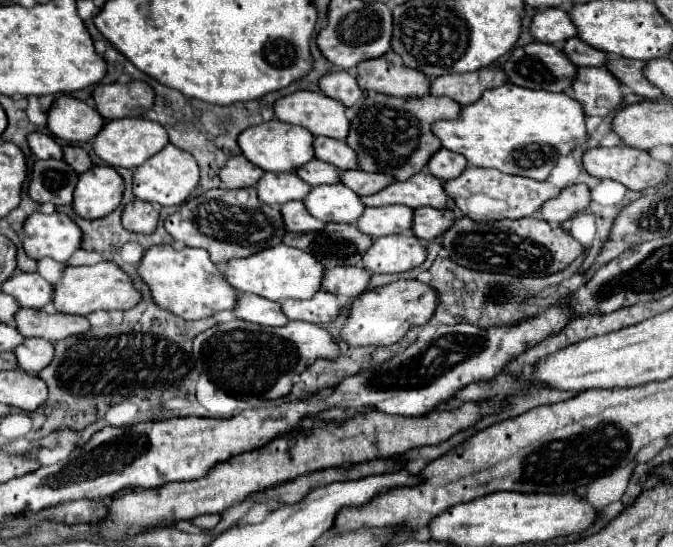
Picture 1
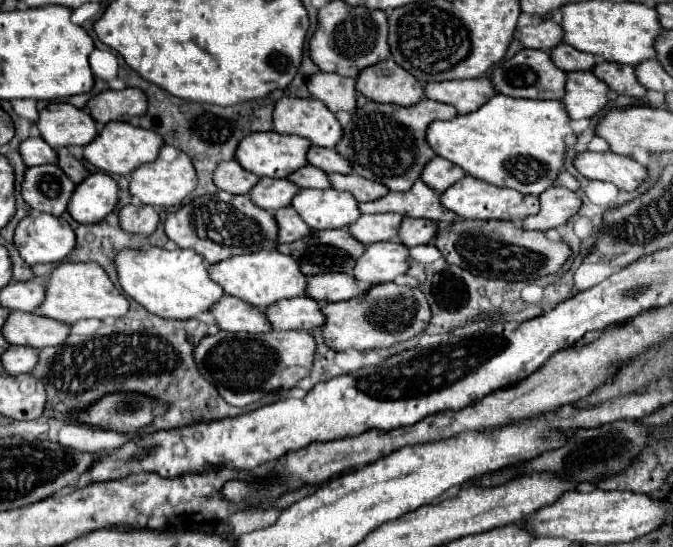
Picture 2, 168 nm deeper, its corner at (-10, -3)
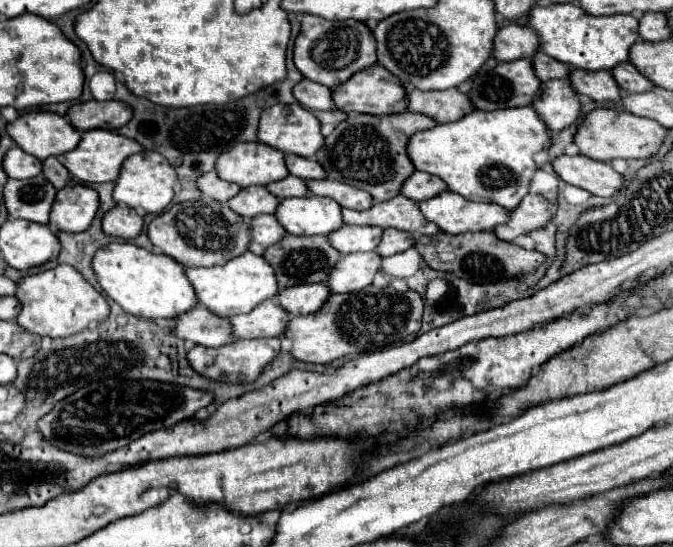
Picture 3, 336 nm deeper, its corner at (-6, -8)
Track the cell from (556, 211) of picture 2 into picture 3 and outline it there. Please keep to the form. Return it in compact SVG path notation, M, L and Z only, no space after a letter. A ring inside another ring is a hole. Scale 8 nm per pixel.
M526 195L518 207L510 211L510 219L502 223L502 227L494 227L492 233L502 241L512 241L518 235L544 227L550 219L550 201L542 195Z

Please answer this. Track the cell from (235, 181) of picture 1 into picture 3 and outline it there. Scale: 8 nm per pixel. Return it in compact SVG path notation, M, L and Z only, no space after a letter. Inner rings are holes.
M214 171L202 175L196 183L196 187L202 191L203 197L210 197L210 199L216 199L216 201L230 201L238 191L240 187L234 185L234 183L226 183L222 179L218 179L218 175Z

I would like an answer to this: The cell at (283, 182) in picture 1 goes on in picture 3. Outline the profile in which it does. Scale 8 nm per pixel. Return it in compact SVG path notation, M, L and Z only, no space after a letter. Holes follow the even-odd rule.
M244 187L236 197L228 201L228 207L238 213L242 219L252 219L262 213L274 213L280 199L274 197L266 187Z

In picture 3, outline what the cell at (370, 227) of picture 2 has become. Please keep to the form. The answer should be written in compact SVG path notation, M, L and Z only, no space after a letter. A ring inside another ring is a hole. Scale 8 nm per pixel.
M342 225L338 231L328 235L330 245L340 253L356 253L356 251L374 251L380 243L382 229L380 227L356 227Z

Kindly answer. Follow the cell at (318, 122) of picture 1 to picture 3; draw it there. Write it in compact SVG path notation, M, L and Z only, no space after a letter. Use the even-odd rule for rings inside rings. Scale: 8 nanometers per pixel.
M292 103L292 105L272 105L272 107L266 107L262 111L260 127L258 127L258 141L268 145L268 147L274 147L282 153L292 153L292 155L312 159L314 153L322 147L324 137L320 133L318 119L302 105Z

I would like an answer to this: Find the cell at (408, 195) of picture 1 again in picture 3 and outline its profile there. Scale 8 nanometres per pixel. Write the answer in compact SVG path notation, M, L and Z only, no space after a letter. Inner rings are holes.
M396 195L390 201L374 203L366 211L342 211L342 219L346 225L376 225L376 227L394 227L400 231L410 231L414 235L434 235L438 233L438 227L430 223L418 205L404 195Z

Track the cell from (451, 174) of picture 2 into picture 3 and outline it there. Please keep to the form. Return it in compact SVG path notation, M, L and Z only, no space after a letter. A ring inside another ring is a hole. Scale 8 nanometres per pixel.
M414 171L402 185L400 193L404 193L408 199L412 201L424 201L430 199L434 195L438 195L442 189L446 189L446 183L442 183L442 179L422 173L422 171Z

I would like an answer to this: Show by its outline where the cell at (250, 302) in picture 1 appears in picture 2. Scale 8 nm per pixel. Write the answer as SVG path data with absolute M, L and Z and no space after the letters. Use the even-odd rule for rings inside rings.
M230 296L222 298L216 306L212 306L212 314L216 316L220 330L252 332L252 334L270 330L270 326L266 326L266 318L262 318L262 308L250 306L240 298Z

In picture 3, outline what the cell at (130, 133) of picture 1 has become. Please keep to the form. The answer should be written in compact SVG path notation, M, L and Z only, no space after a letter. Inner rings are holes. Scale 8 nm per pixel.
M92 129L92 131L82 131L82 139L80 139L78 147L74 151L62 155L62 165L68 169L68 173L74 179L78 179L86 185L108 183L108 181L114 181L114 179L106 179L106 177L118 177L124 159L134 155L134 153L140 153L140 151L142 151L142 145L138 145L134 139L122 137L122 135L108 131L108 129L106 131Z

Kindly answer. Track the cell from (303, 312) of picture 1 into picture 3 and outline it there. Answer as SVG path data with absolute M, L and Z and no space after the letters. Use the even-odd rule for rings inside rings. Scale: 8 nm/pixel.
M268 299L246 315L234 315L234 319L230 319L230 325L236 339L280 337L288 319L290 315L274 299Z

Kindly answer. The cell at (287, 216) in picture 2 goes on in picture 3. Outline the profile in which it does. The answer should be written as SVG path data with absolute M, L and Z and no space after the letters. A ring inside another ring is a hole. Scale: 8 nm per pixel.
M258 215L250 219L250 231L248 251L252 251L254 255L262 255L266 247L278 243L278 239L282 239L284 235L284 229L274 215Z

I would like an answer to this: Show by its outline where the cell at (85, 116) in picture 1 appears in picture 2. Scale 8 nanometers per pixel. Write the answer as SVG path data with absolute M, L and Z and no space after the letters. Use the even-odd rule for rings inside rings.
M66 102L48 104L40 112L36 126L40 136L54 148L86 146L98 136L98 124L94 124L94 118Z

